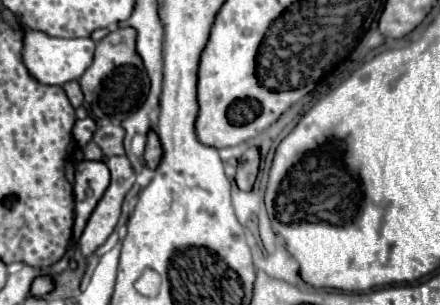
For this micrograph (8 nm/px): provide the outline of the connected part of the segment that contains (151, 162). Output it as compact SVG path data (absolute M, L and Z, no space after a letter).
M148 131L146 149L144 149L144 161L146 161L146 167L148 167L148 169L156 169L160 157L162 157L160 141L156 139L156 133L154 133L154 131Z

